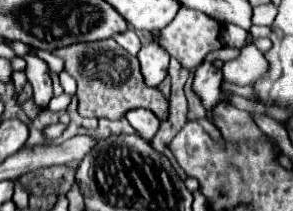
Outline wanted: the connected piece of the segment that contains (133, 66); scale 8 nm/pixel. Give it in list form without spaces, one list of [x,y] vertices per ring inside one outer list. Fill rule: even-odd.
[[[112,38],[100,40],[100,42],[86,42],[86,44],[72,44],[60,50],[54,50],[60,58],[64,58],[64,68],[74,80],[78,82],[78,100],[80,104],[86,104],[86,110],[80,110],[86,118],[108,118],[118,120],[128,110],[134,108],[146,108],[154,112],[160,120],[168,118],[168,100],[160,92],[160,88],[146,86],[138,58],[128,54],[124,48],[120,48]]]

